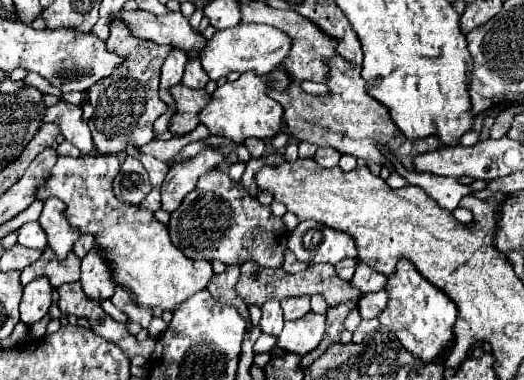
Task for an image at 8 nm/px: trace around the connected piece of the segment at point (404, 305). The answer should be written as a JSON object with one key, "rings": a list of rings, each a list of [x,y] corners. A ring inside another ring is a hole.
{"rings":[[[402,259],[398,263],[396,273],[388,279],[386,293],[390,297],[390,303],[388,303],[386,311],[380,315],[380,321],[418,359],[432,361],[432,359],[436,359],[436,355],[440,355],[440,351],[444,351],[444,347],[454,345],[452,329],[454,329],[456,317],[458,317],[458,309],[456,309],[454,301],[448,299],[448,295],[444,291],[440,291],[438,287],[428,283],[410,261]]]}

